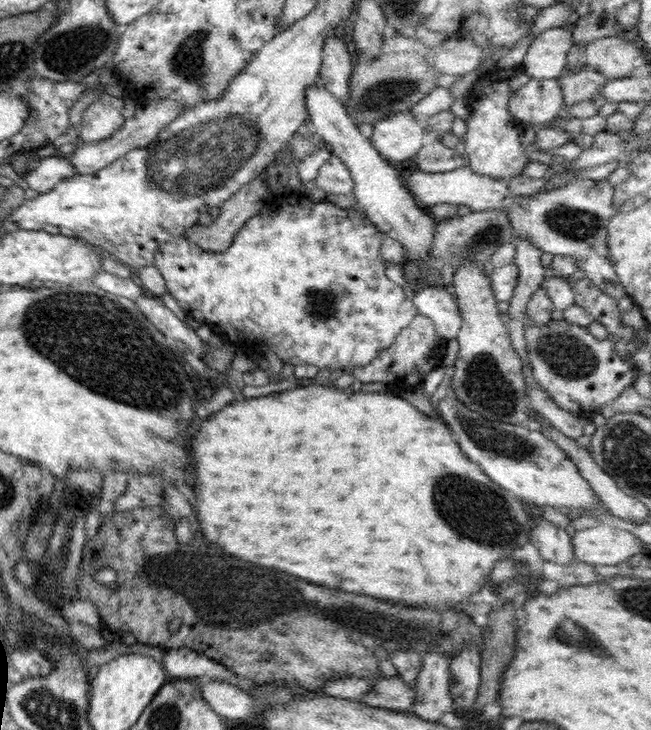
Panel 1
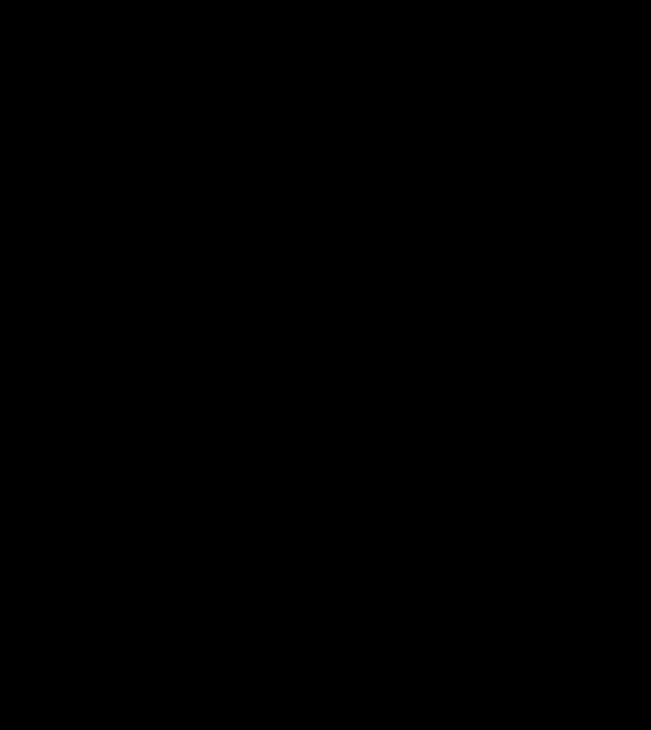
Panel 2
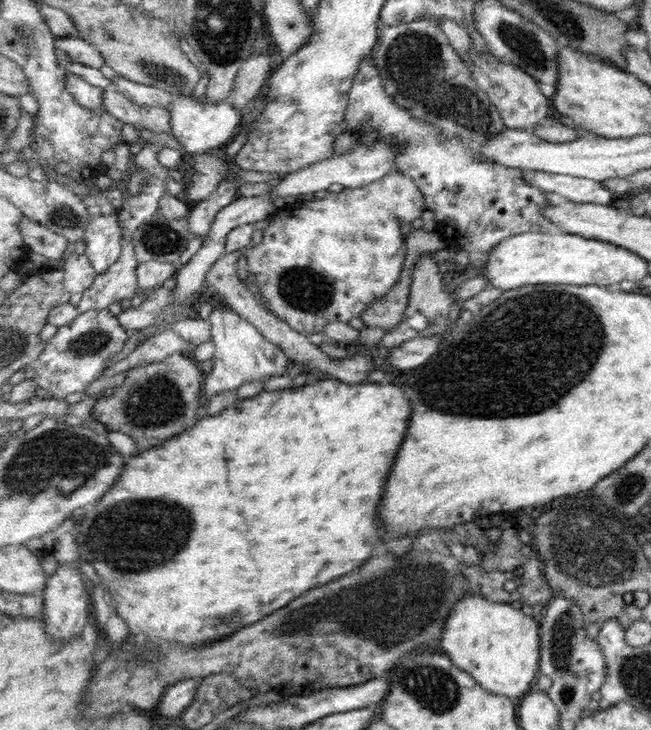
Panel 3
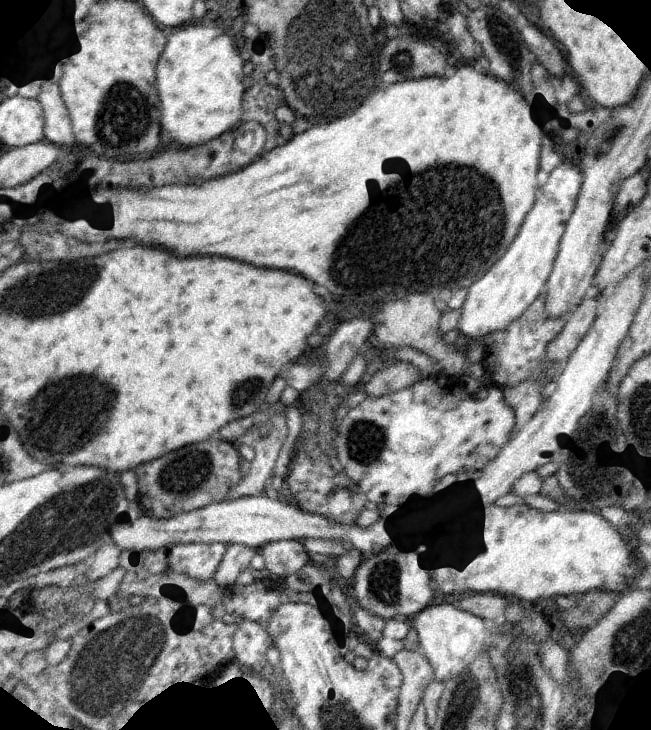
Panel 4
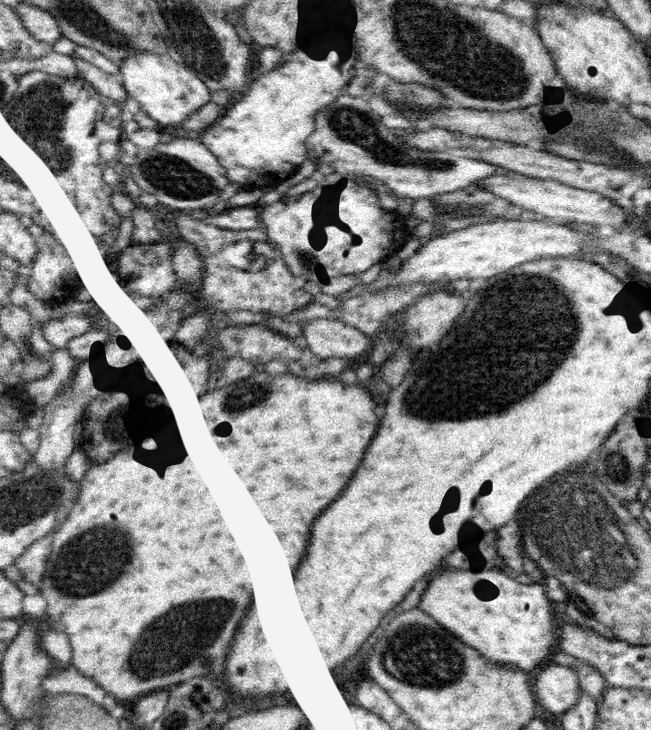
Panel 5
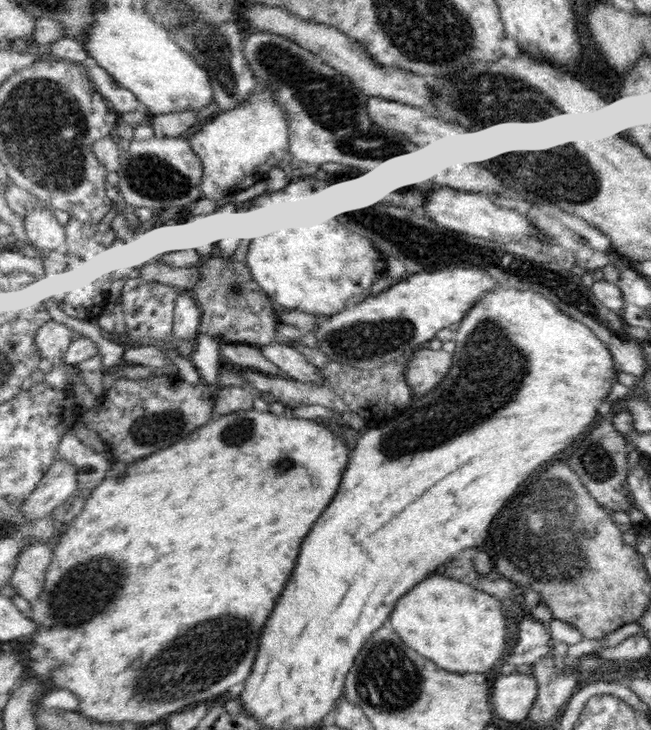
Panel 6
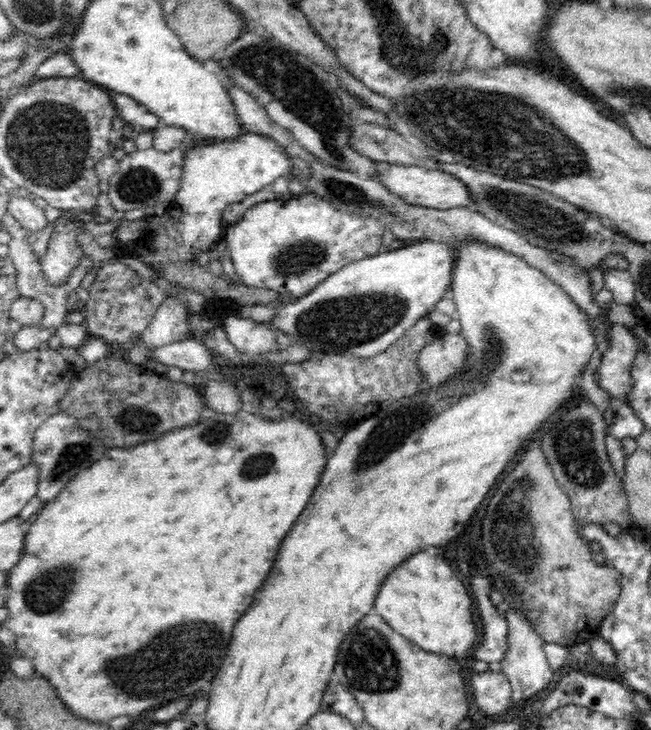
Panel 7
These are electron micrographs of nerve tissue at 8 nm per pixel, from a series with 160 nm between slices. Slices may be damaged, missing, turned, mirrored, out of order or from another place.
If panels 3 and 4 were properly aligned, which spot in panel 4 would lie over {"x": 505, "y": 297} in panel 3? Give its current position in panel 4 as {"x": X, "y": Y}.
{"x": 481, "y": 265}

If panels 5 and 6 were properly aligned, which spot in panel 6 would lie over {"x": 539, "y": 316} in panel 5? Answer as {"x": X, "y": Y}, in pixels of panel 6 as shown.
{"x": 514, "y": 354}

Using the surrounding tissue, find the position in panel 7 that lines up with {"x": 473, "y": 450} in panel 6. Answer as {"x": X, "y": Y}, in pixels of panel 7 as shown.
{"x": 472, "y": 437}

